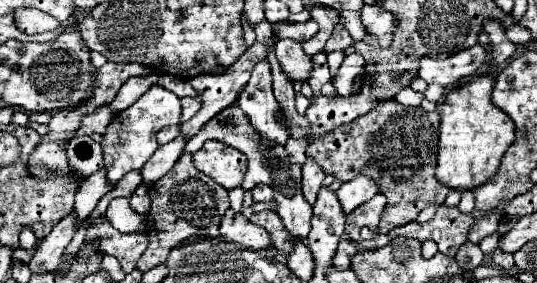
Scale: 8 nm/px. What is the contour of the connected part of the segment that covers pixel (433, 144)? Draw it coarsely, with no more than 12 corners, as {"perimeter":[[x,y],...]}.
{"perimeter":[[397,100],[327,134],[307,156],[389,198],[377,232],[449,188],[435,177],[439,114]]}

